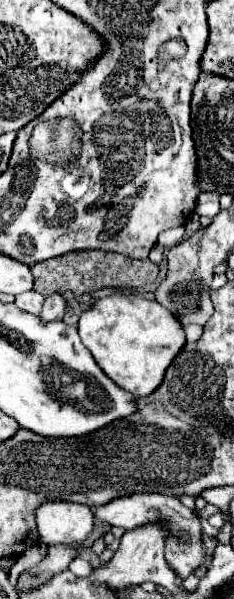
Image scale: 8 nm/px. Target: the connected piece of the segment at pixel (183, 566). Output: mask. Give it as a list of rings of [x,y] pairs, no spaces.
[[[131,494],[127,498],[117,498],[105,506],[99,506],[95,510],[95,518],[99,522],[107,522],[109,526],[119,526],[125,532],[135,530],[145,524],[167,524],[167,538],[165,538],[165,560],[167,564],[179,572],[179,576],[189,576],[199,566],[205,566],[207,552],[203,546],[203,532],[201,532],[201,520],[195,516],[193,510],[185,508],[179,498],[165,496],[165,494]]]

